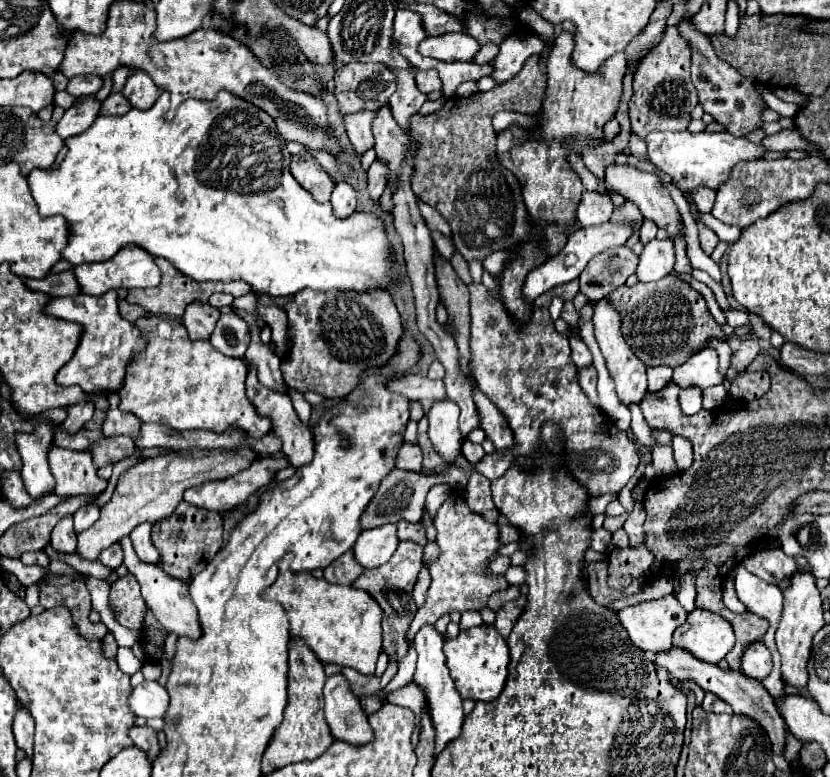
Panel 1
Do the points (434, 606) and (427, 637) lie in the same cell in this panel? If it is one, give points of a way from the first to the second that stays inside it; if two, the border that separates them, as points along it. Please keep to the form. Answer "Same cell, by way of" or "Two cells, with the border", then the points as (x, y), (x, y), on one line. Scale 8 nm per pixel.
Two cells, with the border (412, 642), (415, 638), (415, 635), (425, 625), (434, 625)

